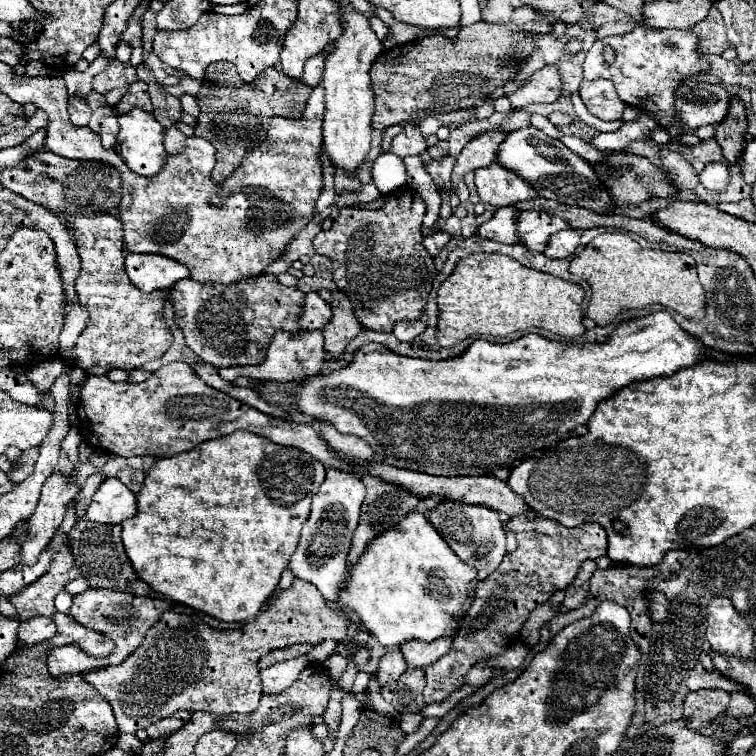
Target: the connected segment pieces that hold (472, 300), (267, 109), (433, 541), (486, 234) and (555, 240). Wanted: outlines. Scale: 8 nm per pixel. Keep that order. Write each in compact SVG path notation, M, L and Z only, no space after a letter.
M471 254L471 256L467 256L467 258L463 258L463 260L457 262L453 274L447 276L447 280L445 280L445 282L439 286L439 290L437 290L437 306L439 306L439 322L437 322L437 328L439 328L439 346L451 348L451 346L455 346L459 340L469 338L469 336L495 336L495 338L499 338L499 336L507 336L507 334L511 334L511 332L521 332L521 330L535 328L535 326L545 328L545 330L551 330L551 332L555 332L555 334L559 334L559 336L565 336L565 338L575 338L575 336L581 336L581 334L585 332L585 326L581 324L581 320L583 320L583 316L585 316L583 310L581 310L583 298L585 298L585 290L583 290L581 286L577 286L577 284L573 284L573 282L559 280L559 278L555 278L555 276L551 276L551 274L545 274L545 272L539 272L539 270L531 270L531 268L527 268L527 266L521 266L517 260L513 260L513 258L509 258L509 256L503 256L503 254Z
M215 62L207 68L207 78L213 80L215 86L213 90L209 86L203 86L197 94L201 114L197 118L195 136L205 138L217 148L217 164L211 176L215 182L225 180L229 172L235 172L243 154L253 152L265 140L269 118L299 118L311 94L311 86L303 84L301 80L291 80L289 76L283 76L283 72L279 72L277 68L263 70L251 84L247 84L239 78L234 64Z
M409 512L401 518L397 528L389 528L381 532L367 544L363 556L353 564L343 588L339 588L339 604L351 608L365 628L383 644L383 646L399 646L411 638L419 638L431 642L439 636L451 634L457 624L455 618L465 612L467 584L477 576L475 568L465 566L457 554L447 546L447 542L435 532L435 526L421 512Z
M499 208L491 220L477 228L477 234L481 238L489 238L495 242L517 244L519 236L515 230L515 214L517 214L515 208Z
M567 228L567 230L555 232L555 236L551 236L543 254L549 258L567 258L575 252L577 246L579 246L579 230Z

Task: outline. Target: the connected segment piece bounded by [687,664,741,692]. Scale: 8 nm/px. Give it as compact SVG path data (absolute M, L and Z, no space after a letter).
M697 664L697 666L695 666L693 676L687 680L687 688L689 688L689 690L717 688L717 690L725 690L725 692L741 690L741 686L739 686L739 684L733 684L731 680L725 680L719 672L707 672L701 664Z

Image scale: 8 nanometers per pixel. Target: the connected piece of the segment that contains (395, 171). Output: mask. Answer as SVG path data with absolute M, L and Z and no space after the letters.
M391 152L381 154L375 162L373 162L373 182L377 184L377 188L381 188L383 194L405 186L407 174L405 174L405 166L403 160Z

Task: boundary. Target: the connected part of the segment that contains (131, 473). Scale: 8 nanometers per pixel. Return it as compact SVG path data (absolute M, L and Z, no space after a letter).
M125 468L125 470L121 470L121 472L117 474L117 478L119 478L133 494L137 494L139 488L141 488L141 484L143 484L143 480L145 480L145 474L143 474L141 470Z

